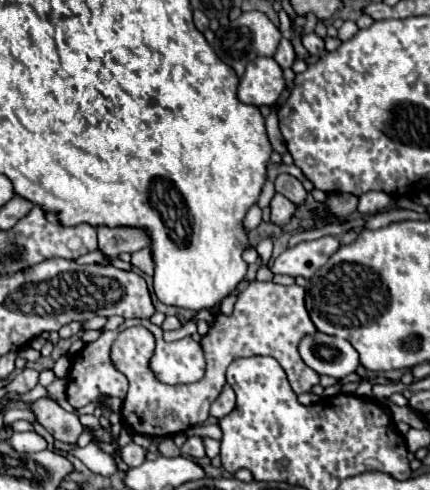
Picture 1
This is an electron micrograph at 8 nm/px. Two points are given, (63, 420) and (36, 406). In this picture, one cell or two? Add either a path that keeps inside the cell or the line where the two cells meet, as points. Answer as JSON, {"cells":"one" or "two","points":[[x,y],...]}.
{"cells":"one","points":[[59,417]]}

